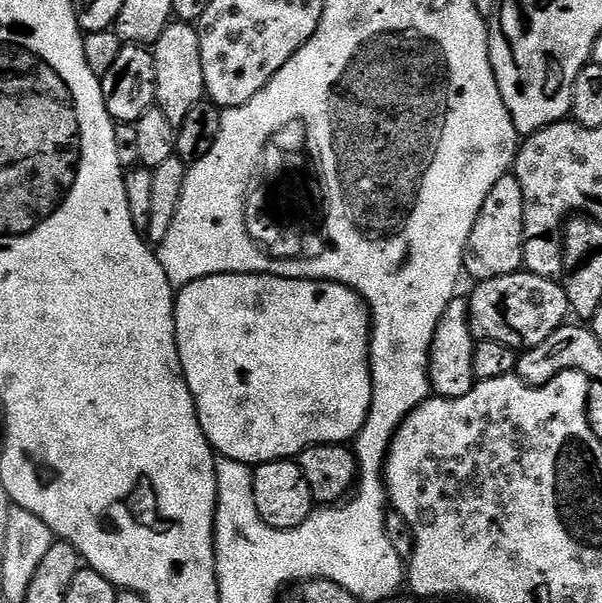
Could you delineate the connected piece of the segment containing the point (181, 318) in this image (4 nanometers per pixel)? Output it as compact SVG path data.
M215 274L214 276L199 278L176 293L173 317L175 318L175 330L177 331L179 362L183 366L185 381L193 395L195 410L199 418L199 426L203 426L203 434L207 434L207 442L213 447L213 451L218 457L234 460L235 462L243 462L246 466L256 466L258 464L266 464L272 460L296 458L301 455L303 450L307 450L316 444L348 445L357 439L359 430L363 430L363 422L371 410L371 370L369 369L369 333L371 331L371 321L369 318L369 308L365 304L365 299L353 288L348 288L339 282L331 282L330 280L288 280L287 278L268 276L267 274Z

